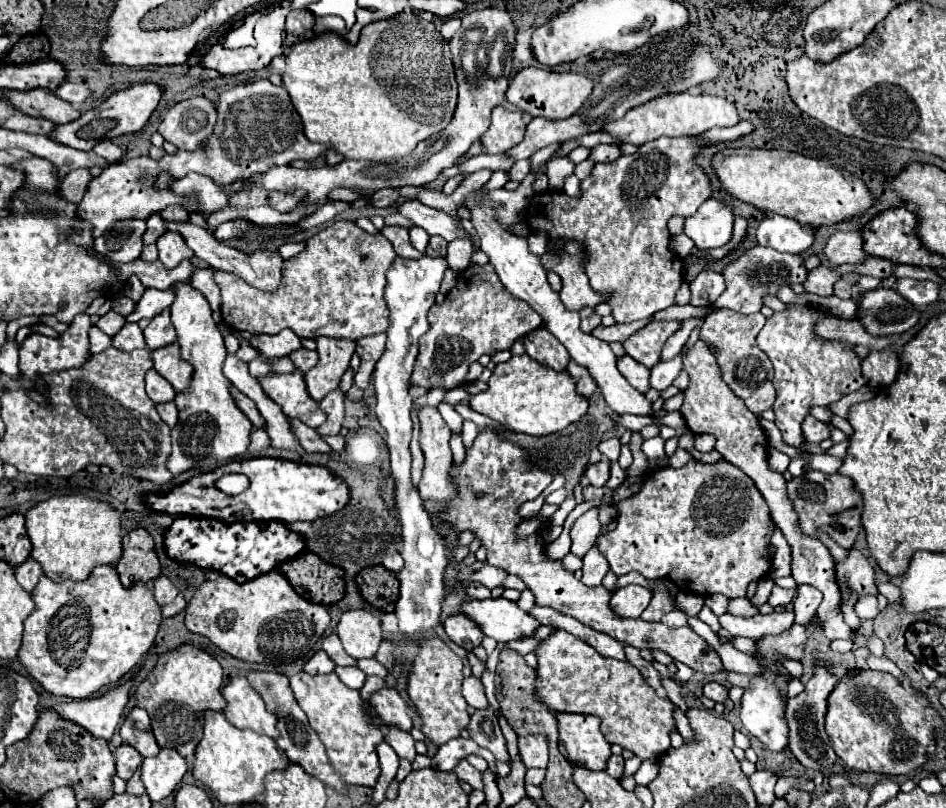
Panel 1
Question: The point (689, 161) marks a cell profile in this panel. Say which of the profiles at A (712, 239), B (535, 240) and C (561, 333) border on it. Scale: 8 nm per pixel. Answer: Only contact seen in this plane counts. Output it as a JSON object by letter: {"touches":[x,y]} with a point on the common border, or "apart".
{"A":{"touches":[698,208]},"B":{"touches":[545,232]},"C":{"touches":[528,206]}}

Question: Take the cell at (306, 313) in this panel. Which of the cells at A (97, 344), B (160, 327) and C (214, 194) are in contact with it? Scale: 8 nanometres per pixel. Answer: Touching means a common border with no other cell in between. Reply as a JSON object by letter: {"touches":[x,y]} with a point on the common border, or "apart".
{"A":"apart","B":"apart","C":"apart"}

